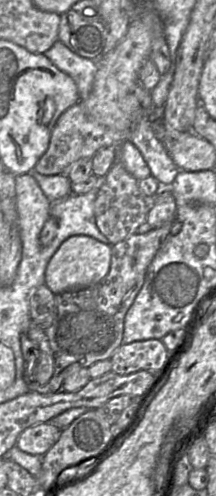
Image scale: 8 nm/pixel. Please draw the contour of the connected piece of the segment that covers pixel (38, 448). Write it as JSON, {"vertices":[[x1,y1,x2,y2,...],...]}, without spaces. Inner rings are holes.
{"vertices":[[51,421,42,422,25,429,16,446,23,452,43,457,58,442,61,432]]}

